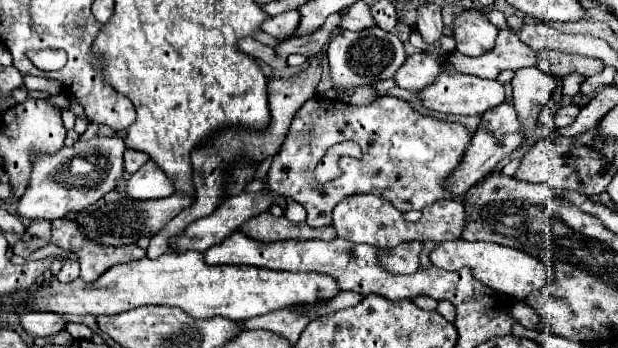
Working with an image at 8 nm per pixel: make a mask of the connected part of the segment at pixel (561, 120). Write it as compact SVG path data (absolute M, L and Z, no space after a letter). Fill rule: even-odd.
M577 104L561 106L561 108L557 110L557 114L555 114L555 126L557 126L557 128L565 128L565 126L573 124L575 118L577 118L577 114L579 114L579 110L581 110L581 106L577 106Z

